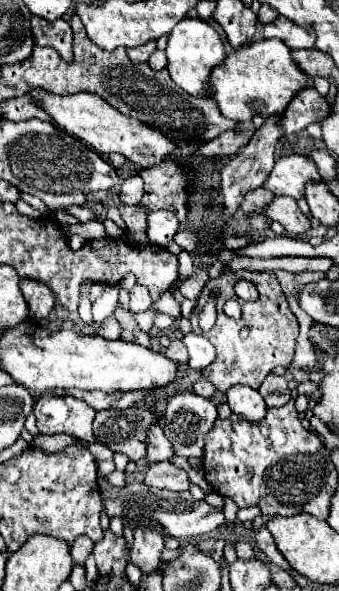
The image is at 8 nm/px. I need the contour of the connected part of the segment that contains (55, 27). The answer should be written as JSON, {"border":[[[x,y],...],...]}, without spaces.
{"border":[[[32,17],[32,37],[36,45],[52,47],[60,53],[66,63],[72,63],[72,29],[70,23],[64,19],[44,21],[40,17]]]}

